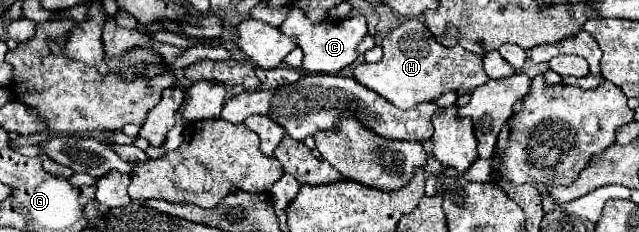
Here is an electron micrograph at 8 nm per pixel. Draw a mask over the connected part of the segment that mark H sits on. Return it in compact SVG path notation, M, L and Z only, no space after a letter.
M409 19L391 29L383 43L383 59L379 63L363 63L353 67L353 79L363 87L385 97L397 109L413 109L425 101L437 101L447 91L473 91L489 77L483 73L481 55L469 53L463 47L441 47L429 29L419 19Z

